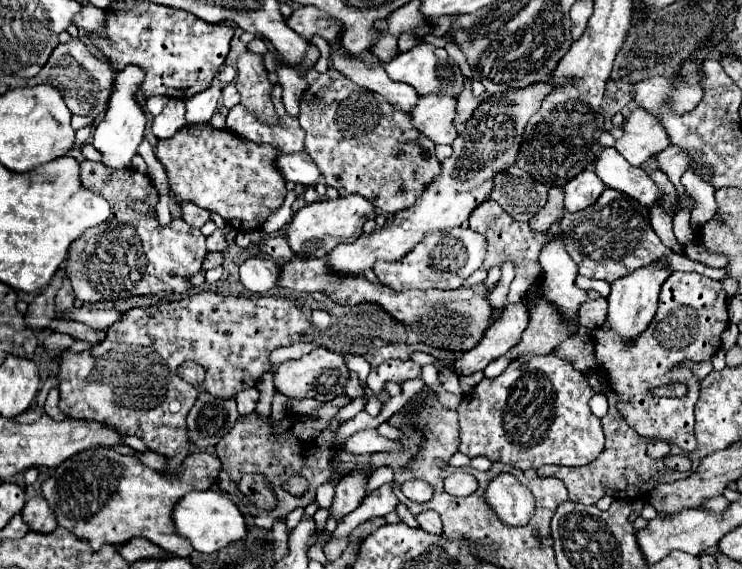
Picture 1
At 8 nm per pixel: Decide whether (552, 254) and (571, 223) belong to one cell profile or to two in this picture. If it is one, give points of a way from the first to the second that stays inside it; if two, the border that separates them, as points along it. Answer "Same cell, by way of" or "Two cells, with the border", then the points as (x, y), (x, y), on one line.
Two cells, with the border (559, 237), (559, 239), (562, 240), (563, 245), (567, 250), (567, 253), (571, 256), (571, 259), (573, 259), (573, 261), (577, 263), (577, 275)

